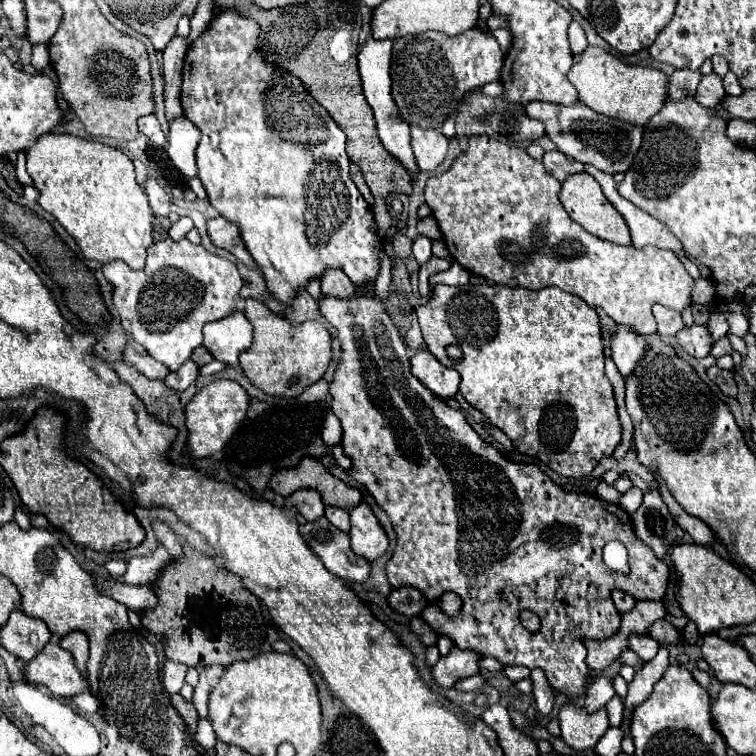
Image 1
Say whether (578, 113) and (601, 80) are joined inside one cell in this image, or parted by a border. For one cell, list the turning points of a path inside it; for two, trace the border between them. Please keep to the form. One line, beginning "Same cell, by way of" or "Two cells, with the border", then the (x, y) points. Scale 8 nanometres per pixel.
Two cells, with the border (579, 100), (584, 105), (590, 107), (590, 109), (602, 113), (602, 115), (644, 126)

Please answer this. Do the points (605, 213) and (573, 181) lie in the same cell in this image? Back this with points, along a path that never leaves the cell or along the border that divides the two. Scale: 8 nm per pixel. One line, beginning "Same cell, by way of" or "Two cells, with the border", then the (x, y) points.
Same cell, by way of (587, 201)

